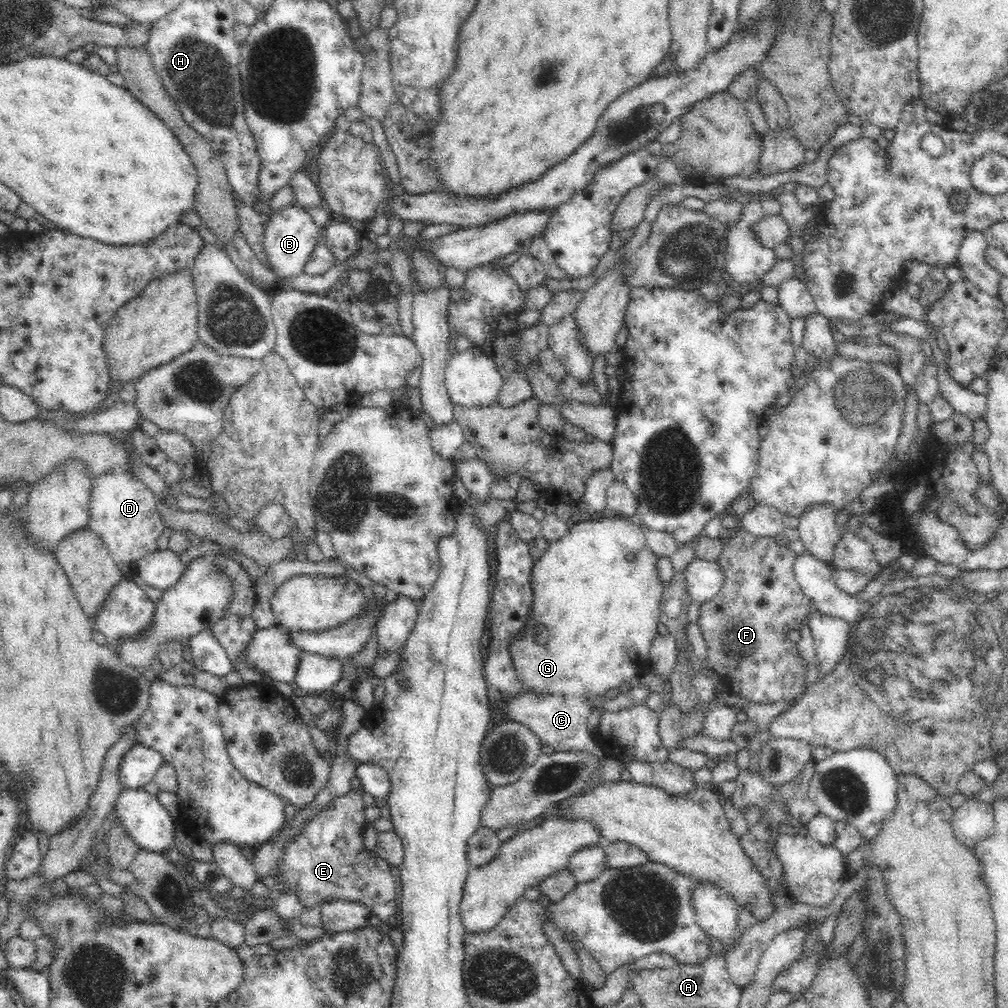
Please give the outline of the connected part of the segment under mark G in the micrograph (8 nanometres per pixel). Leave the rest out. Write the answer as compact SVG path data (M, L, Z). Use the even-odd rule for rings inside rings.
M615 515L611 517L598 518L597 520L577 521L572 520L569 523L567 534L560 540L549 543L546 553L535 562L532 568L532 612L528 618L528 624L525 625L524 632L520 632L522 640L512 640L510 644L510 653L512 653L512 664L516 667L517 679L525 685L525 692L532 691L537 695L557 695L569 697L570 695L586 695L590 698L598 696L602 698L606 691L614 688L625 688L632 678L646 671L649 666L649 654L652 642L658 635L658 623L661 615L660 602L664 594L666 585L660 579L658 571L658 555L649 548L646 543L645 530L642 524L634 517ZM544 624L548 628L548 639L545 644L540 644L534 636L534 627Z

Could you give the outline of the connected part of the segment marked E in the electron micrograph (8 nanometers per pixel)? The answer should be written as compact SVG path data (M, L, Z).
M352 787L347 793L338 798L334 798L328 808L316 812L308 824L304 824L298 836L294 836L289 841L286 849L286 856L282 858L282 870L284 874L280 876L288 886L292 886L298 894L298 899L306 908L322 902L324 898L358 900L358 903L364 904L366 908L378 916L384 924L395 926L398 921L396 916L396 880L392 877L390 865L383 858L377 858L363 844L363 833L368 826L365 815L363 789Z

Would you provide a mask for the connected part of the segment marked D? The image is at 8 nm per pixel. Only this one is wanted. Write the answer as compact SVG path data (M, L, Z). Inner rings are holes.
M106 472L93 480L87 525L101 537L124 578L136 575L140 560L157 550L158 538L165 526L156 508L156 499L132 472Z

